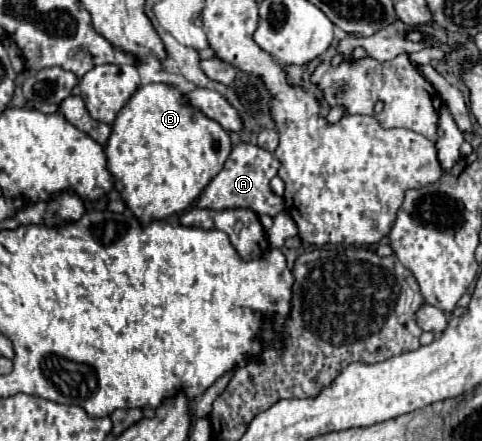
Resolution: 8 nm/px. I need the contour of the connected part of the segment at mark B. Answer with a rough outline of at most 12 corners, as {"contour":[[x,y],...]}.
{"contour":[[168,84],[118,112],[114,188],[142,222],[200,196],[232,142]]}

